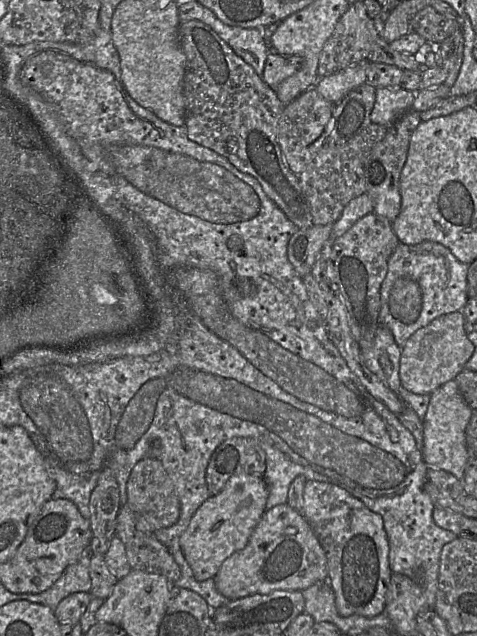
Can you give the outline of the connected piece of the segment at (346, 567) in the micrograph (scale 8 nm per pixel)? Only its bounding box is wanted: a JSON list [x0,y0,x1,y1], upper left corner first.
[303,480,392,618]

